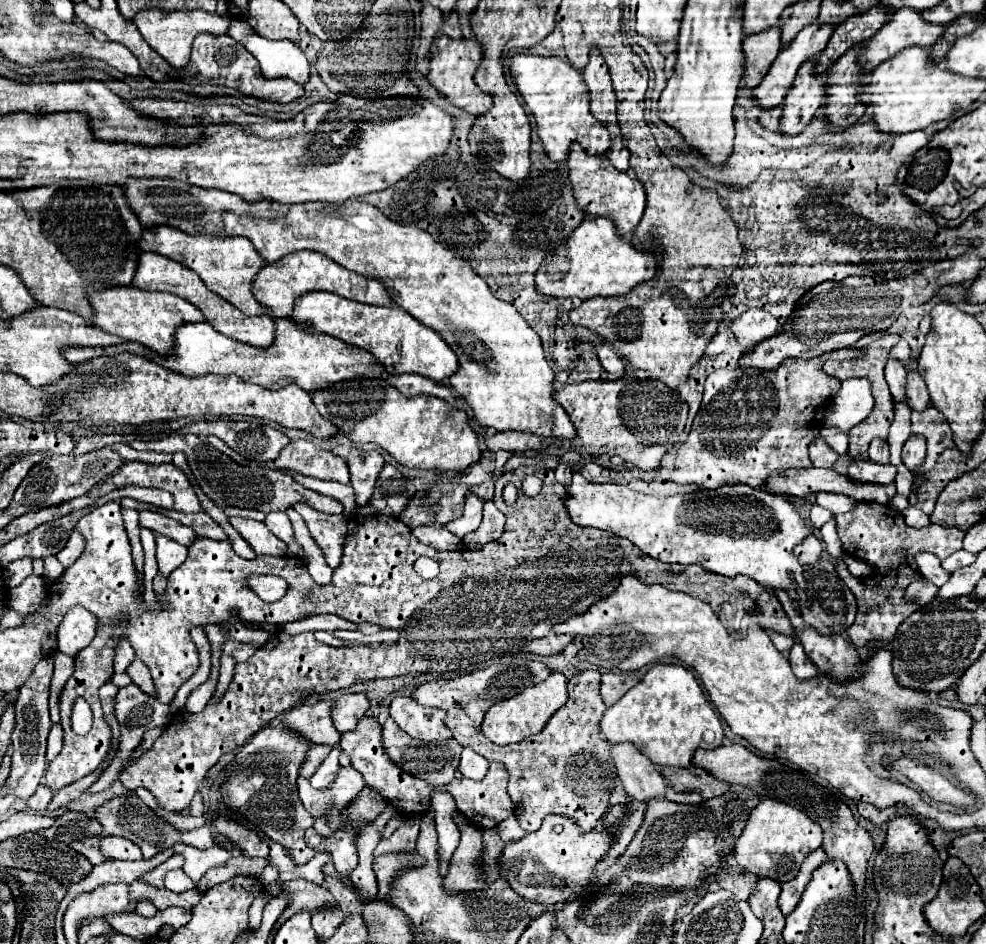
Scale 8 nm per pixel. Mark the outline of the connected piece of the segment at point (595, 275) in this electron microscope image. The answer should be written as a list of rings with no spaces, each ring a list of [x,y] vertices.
[[[606,217],[584,219],[580,227],[548,256],[536,271],[536,289],[548,297],[580,297],[582,301],[596,295],[626,295],[636,285],[656,273],[656,259],[650,253],[636,251],[628,241],[616,235],[616,227]]]

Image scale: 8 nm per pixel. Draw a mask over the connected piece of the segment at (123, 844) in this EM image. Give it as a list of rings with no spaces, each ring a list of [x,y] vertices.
[[[104,837],[100,841],[100,851],[104,851],[104,857],[108,859],[140,859],[142,857],[140,847],[122,837]]]

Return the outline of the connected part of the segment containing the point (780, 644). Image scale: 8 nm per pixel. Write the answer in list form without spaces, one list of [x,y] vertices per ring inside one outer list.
[[[770,633],[770,639],[772,639],[772,643],[776,645],[776,649],[778,651],[788,651],[792,645],[794,645],[794,639],[792,637],[786,637],[786,635],[780,635],[780,633]]]

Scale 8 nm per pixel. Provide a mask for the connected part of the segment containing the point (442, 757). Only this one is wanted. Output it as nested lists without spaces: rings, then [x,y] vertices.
[[[388,719],[382,731],[382,737],[392,737],[392,761],[396,765],[400,765],[400,769],[404,769],[406,773],[428,781],[432,787],[444,787],[454,779],[454,773],[458,769],[458,761],[460,761],[460,753],[462,753],[462,745],[456,739],[448,739],[442,743],[422,743],[412,739],[408,733],[404,733],[394,719]]]

